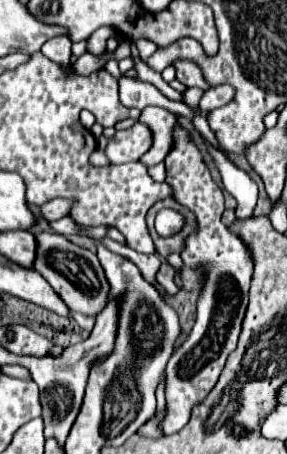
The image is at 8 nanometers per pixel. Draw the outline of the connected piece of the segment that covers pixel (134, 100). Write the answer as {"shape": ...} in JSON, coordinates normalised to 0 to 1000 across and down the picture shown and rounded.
{"shape":[[[436,165],[415,174],[415,222],[436,236],[505,240],[512,231],[547,231],[547,236],[575,236],[575,240],[603,244],[610,253],[631,253],[652,262],[672,258],[672,244],[645,227],[596,222],[554,196],[540,196],[526,183],[491,183],[491,174],[436,170]]]}

